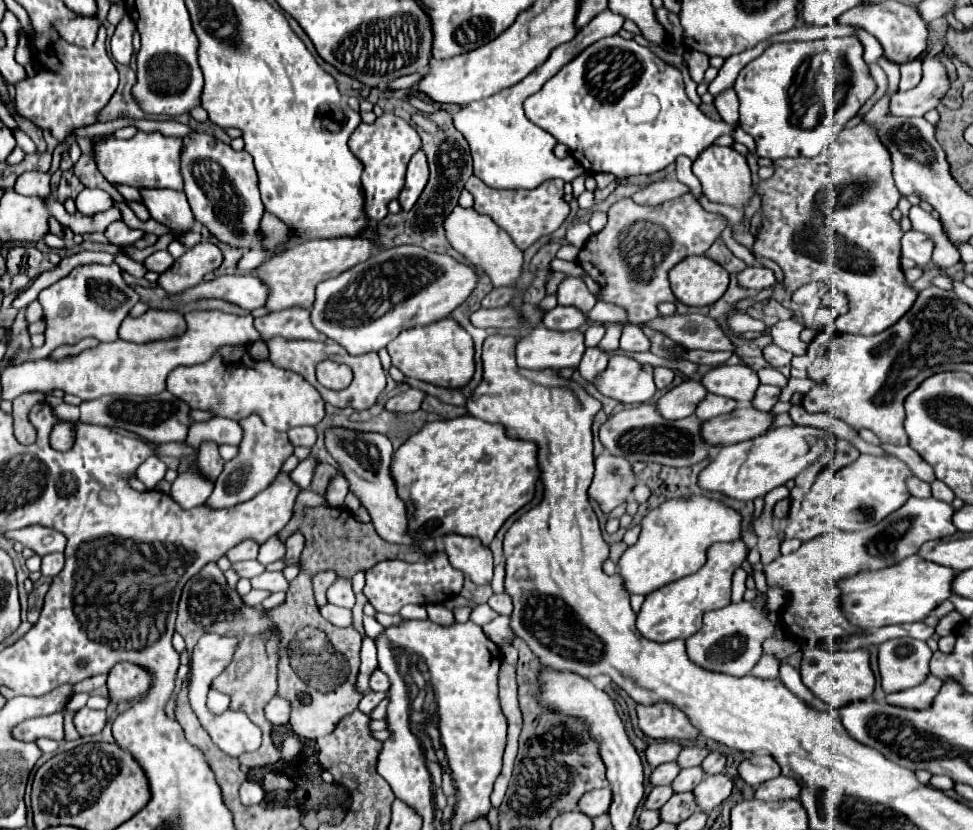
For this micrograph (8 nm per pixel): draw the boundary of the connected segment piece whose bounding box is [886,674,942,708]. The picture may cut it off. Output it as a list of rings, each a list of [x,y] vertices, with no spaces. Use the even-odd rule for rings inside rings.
[[[928,674],[928,678],[924,678],[924,682],[920,686],[914,686],[914,688],[908,688],[908,690],[900,690],[900,692],[894,692],[894,694],[888,694],[886,696],[886,702],[892,704],[892,706],[926,708],[934,700],[934,696],[940,690],[940,686],[942,686],[940,678],[936,678],[934,674]]]

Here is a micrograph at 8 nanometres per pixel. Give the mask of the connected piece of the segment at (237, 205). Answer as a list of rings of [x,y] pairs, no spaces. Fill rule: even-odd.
[[[192,132],[190,136],[184,138],[182,176],[184,176],[184,194],[188,196],[196,222],[204,224],[214,238],[218,238],[222,244],[240,250],[262,246],[262,234],[260,228],[256,226],[260,226],[264,206],[258,192],[258,176],[252,164],[252,156],[246,150],[234,152],[228,144],[216,140],[210,134]],[[246,212],[256,212],[254,234],[252,224],[244,216]]]

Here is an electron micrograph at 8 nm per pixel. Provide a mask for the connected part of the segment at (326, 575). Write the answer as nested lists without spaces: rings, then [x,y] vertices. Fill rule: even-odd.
[[[332,570],[315,574],[312,578],[314,597],[324,596],[324,604],[326,604],[328,602],[326,600],[326,590],[334,584],[334,580],[336,580],[336,574]]]

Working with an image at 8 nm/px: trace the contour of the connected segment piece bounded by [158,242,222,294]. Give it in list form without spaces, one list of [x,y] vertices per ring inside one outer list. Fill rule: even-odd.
[[[196,244],[188,252],[184,252],[180,258],[174,260],[174,264],[160,274],[158,284],[168,294],[178,294],[190,286],[196,286],[202,282],[202,278],[216,270],[222,264],[222,254],[218,246],[214,244]]]

